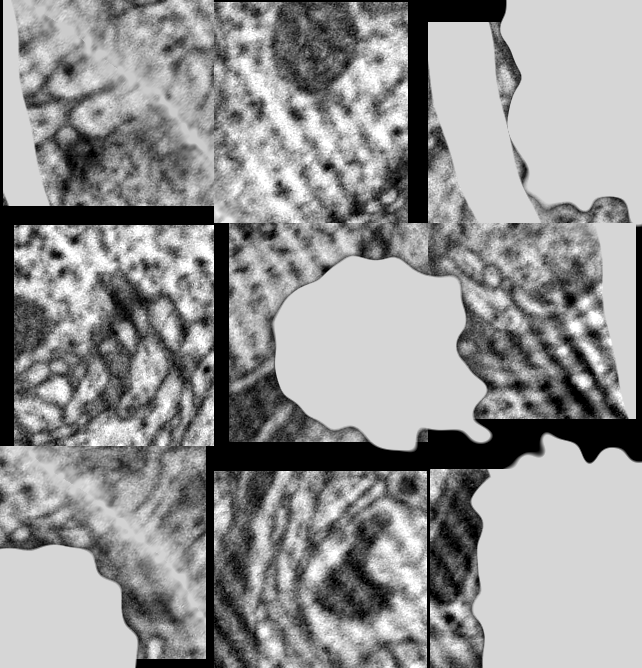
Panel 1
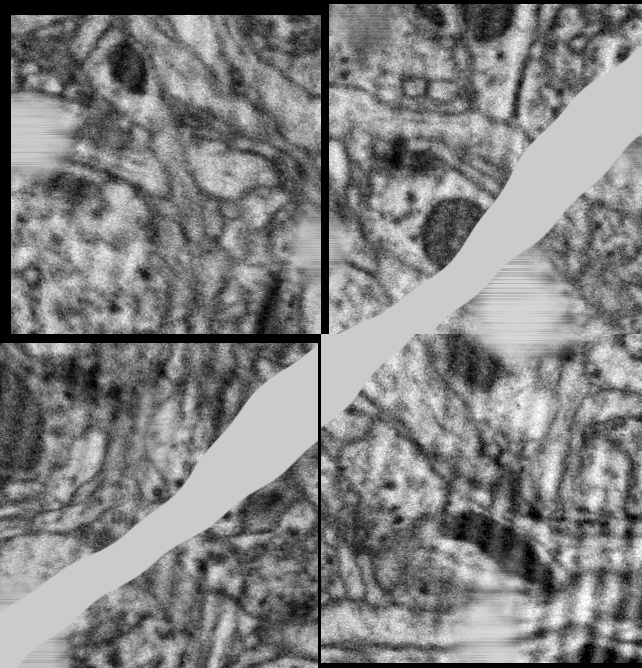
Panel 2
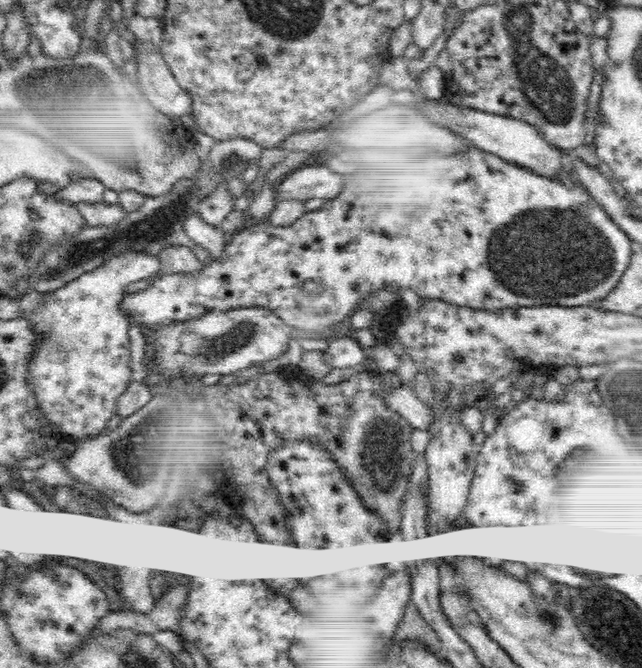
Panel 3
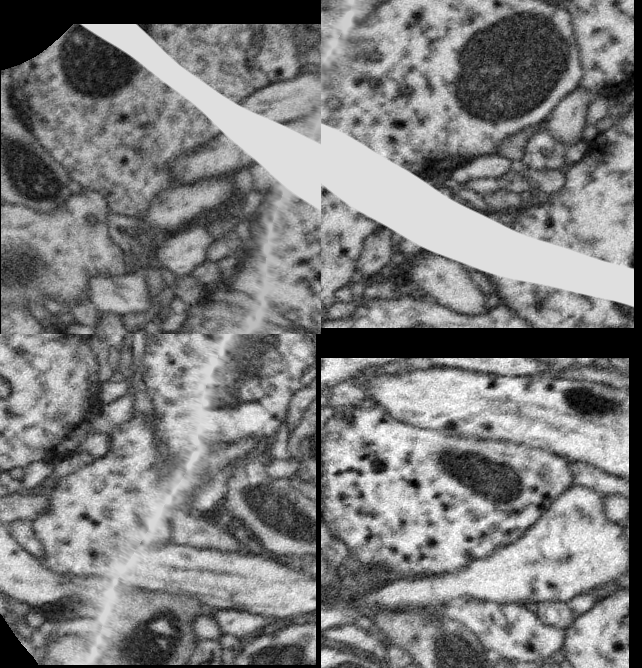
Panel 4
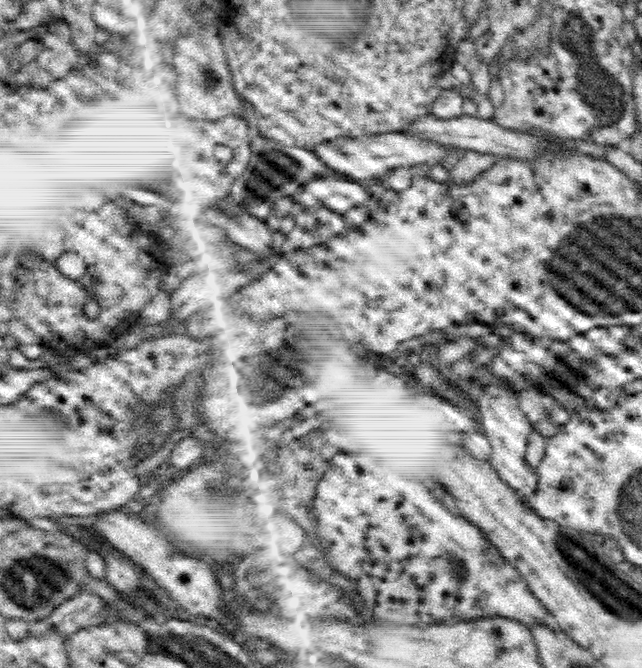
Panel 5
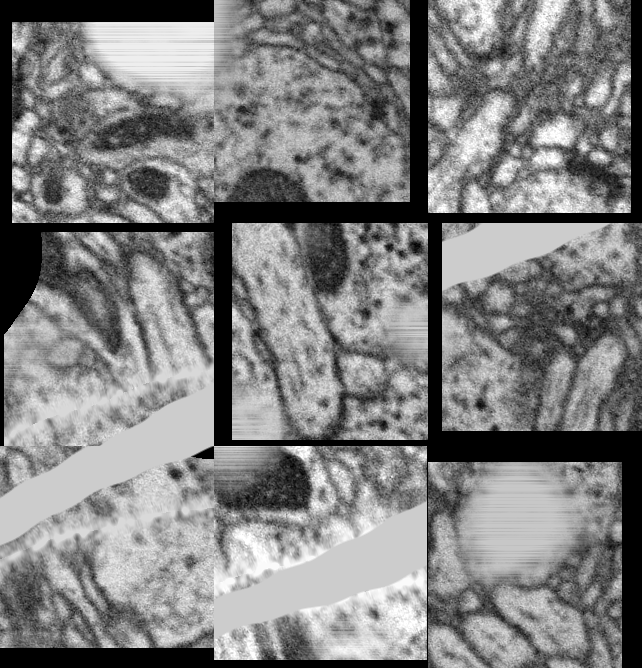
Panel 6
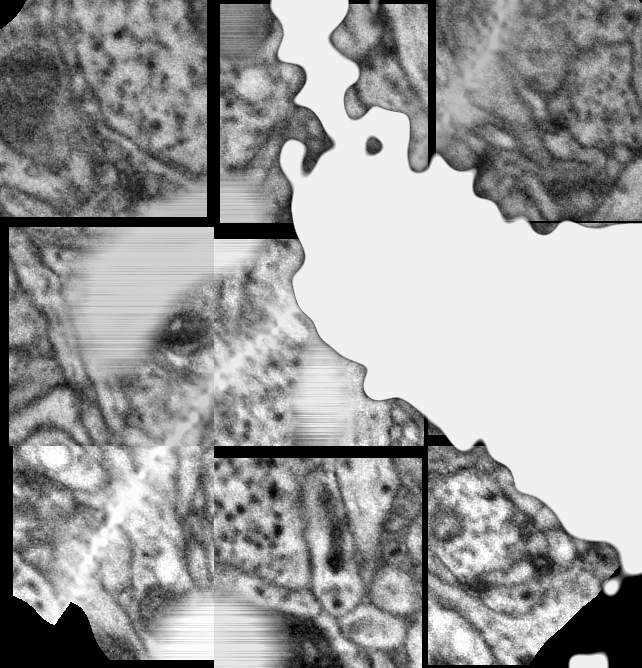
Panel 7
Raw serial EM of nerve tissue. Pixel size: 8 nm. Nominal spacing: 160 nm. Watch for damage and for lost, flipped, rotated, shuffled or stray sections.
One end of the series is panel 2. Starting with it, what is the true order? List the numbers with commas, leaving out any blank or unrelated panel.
2, 7, 6, 1, 4, 5, 3

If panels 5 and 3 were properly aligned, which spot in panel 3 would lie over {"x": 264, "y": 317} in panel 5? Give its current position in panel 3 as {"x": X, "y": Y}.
{"x": 205, "y": 296}

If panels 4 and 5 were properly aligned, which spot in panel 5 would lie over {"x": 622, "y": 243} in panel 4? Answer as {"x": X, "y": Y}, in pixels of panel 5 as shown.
{"x": 631, "y": 473}

